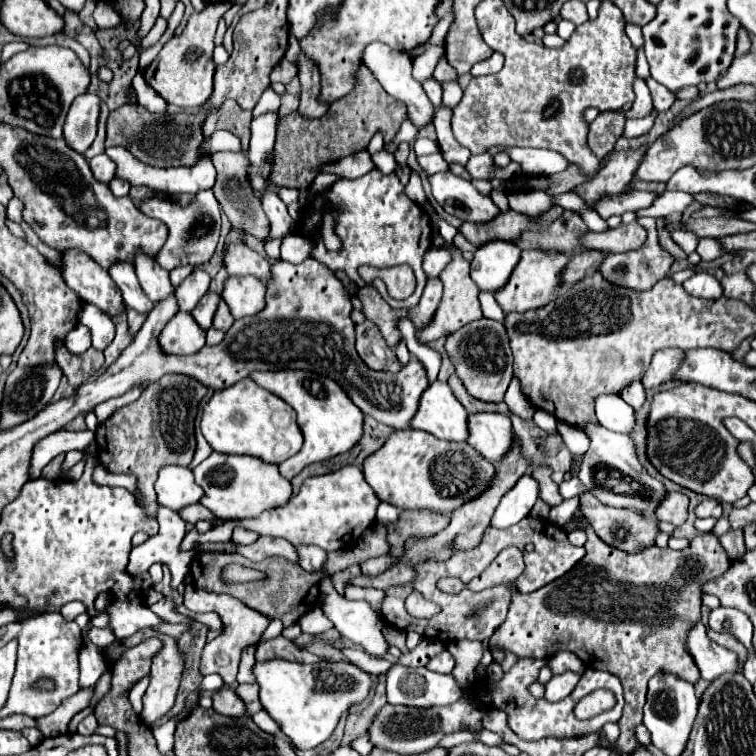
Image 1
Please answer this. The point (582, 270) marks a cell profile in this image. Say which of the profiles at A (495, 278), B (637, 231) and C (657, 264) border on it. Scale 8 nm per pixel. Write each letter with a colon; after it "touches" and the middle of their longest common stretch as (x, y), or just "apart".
A: apart
B: touches (599, 250)
C: touches (602, 262)

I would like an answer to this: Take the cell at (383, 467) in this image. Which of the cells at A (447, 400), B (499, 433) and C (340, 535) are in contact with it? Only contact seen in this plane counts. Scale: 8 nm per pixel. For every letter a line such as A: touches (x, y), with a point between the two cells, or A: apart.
A: touches (435, 435)
B: touches (479, 453)
C: touches (369, 485)

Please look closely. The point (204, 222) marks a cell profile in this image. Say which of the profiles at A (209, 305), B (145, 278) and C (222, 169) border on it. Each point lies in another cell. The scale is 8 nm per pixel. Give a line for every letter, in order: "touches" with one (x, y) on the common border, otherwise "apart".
A: apart
B: touches (160, 264)
C: touches (216, 200)

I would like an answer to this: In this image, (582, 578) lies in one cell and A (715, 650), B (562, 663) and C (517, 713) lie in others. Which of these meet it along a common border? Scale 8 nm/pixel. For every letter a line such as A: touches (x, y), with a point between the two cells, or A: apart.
A: touches (687, 651)
B: touches (572, 653)
C: touches (620, 683)

